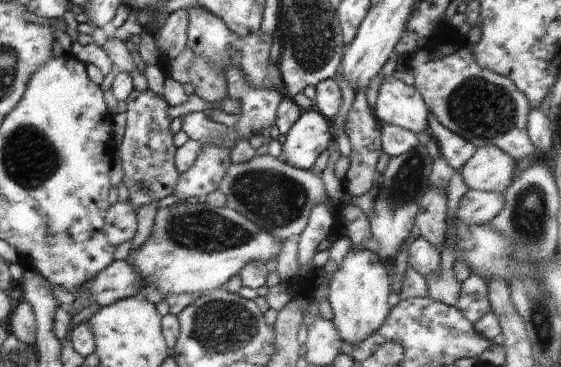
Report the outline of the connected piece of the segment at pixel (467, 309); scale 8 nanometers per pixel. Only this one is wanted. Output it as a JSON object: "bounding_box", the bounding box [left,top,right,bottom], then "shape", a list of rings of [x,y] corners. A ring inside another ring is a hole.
{"bounding_box":[455,274,491,325],"shape":[[[471,274],[461,284],[460,297],[455,308],[472,325],[483,318],[491,310],[487,282],[480,276]]]}

